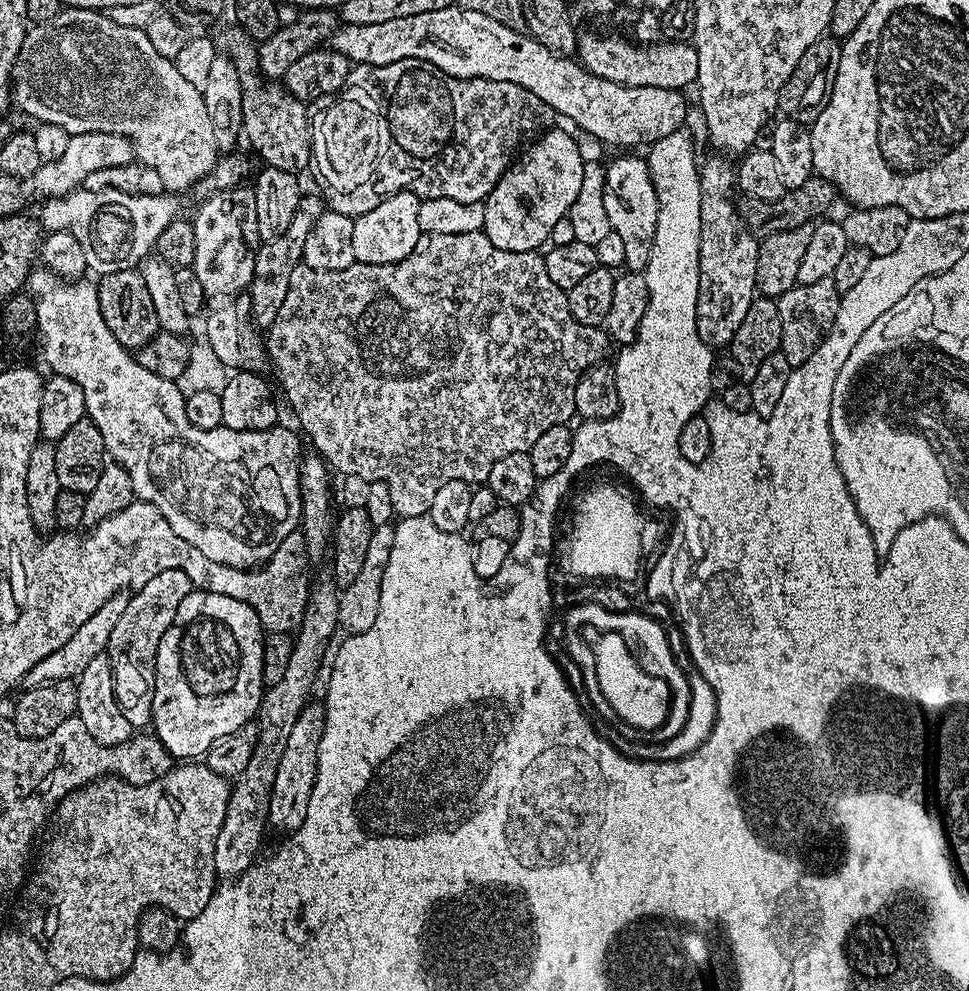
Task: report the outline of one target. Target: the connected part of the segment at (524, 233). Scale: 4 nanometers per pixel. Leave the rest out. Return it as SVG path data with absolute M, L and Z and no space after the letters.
M559 126L529 143L483 201L482 230L490 242L507 252L535 252L541 247L539 244L547 245L554 225L568 215L574 198L578 198L585 163L586 157L580 153L575 138Z

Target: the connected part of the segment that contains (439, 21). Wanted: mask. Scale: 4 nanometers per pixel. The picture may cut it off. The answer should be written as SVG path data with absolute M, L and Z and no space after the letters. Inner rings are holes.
M453 2L448 8L430 10L430 14L410 14L410 18L394 18L391 22L378 22L375 26L358 26L345 23L340 26L330 39L333 52L340 52L353 65L369 64L385 66L403 59L420 59L459 80L486 78L494 82L514 82L530 94L538 94L546 106L550 106L557 117L565 116L573 120L584 132L589 132L596 140L605 140L608 144L617 144L620 150L636 150L639 144L651 146L666 134L685 127L684 119L688 116L688 104L684 101L685 93L674 88L658 86L622 86L606 78L598 78L593 72L587 72L584 65L566 56L555 56L542 42L538 42L527 31L502 26L494 18L486 18L478 10L466 10L459 3Z

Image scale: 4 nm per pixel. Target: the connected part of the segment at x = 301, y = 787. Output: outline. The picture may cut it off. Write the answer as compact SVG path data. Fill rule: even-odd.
M309 702L298 714L290 738L286 738L286 750L282 750L278 762L277 777L274 778L268 811L269 827L285 834L291 834L304 825L306 814L311 811L316 790L316 763L320 735L324 733L324 709L319 703Z

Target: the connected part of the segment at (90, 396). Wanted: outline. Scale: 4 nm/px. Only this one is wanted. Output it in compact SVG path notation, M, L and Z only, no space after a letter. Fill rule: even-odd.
M44 266L33 267L32 273L28 275L26 288L36 302L36 327L38 337L44 343L45 362L52 367L51 371L55 375L70 378L70 382L74 382L82 390L87 419L92 420L102 433L105 453L115 463L122 465L126 474L130 474L135 499L153 504L162 518L170 522L170 530L174 530L174 534L178 534L182 542L190 542L194 550L202 550L206 558L222 562L231 568L261 567L256 558L264 554L262 550L258 552L242 544L234 544L234 540L228 536L208 534L208 538L196 542L196 538L190 534L194 526L190 518L224 528L236 528L238 534L250 534L254 542L266 540L281 544L286 534L297 531L300 522L301 437L283 426L267 428L261 432L239 432L223 426L214 430L198 430L198 426L190 426L190 418L186 418L184 396L179 393L176 382L158 378L158 374L150 374L150 370L139 364L135 355L122 347L114 334L110 334L106 318L100 316L96 284L87 284L86 281L87 279L80 278L75 282L65 282ZM234 484L254 490L250 492L250 504L236 504L238 500L230 492L224 492L232 490L230 486Z

